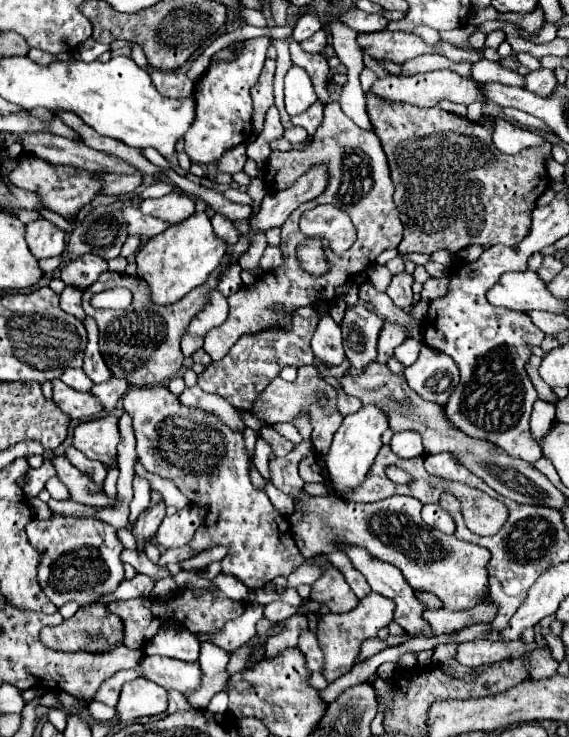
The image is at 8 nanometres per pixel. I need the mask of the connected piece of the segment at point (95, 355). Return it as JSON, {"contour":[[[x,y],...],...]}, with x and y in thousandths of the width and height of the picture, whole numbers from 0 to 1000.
{"contour":[[[148,431],[148,442],[151,442],[151,450],[155,450],[155,469],[151,469],[151,480],[148,480],[148,505],[155,507],[155,513],[165,518],[165,521],[176,521],[176,518],[186,518],[197,507],[193,502],[186,499],[183,494],[183,486],[172,475],[172,448],[169,448],[169,437],[162,437],[162,431]]]}

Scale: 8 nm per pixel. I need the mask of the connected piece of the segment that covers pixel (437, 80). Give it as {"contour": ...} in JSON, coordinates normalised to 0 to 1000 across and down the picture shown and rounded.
{"contour":[[[766,95],[766,98],[745,98],[728,103],[678,103],[671,109],[661,109],[650,119],[661,130],[689,138],[721,138],[731,144],[766,144],[773,136],[791,136],[805,141],[830,141],[830,138],[854,138],[851,122],[844,122],[844,114],[830,106],[815,106],[794,95]]]}

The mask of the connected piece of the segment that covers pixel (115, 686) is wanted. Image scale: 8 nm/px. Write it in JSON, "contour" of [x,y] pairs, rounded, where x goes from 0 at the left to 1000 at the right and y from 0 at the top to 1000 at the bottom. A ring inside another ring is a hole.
{"contour":[[[246,906],[204,912],[197,920],[190,920],[190,923],[176,931],[176,936],[172,936],[172,942],[165,944],[165,950],[183,953],[183,955],[190,955],[190,958],[204,958],[214,928],[225,925],[225,923],[236,923],[236,920],[243,920],[243,917],[246,917]]]}

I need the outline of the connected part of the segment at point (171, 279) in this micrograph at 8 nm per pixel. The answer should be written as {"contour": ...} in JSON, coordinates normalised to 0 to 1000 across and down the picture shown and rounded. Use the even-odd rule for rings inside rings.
{"contour":[[[344,288],[320,304],[295,307],[288,315],[260,326],[239,345],[243,374],[257,380],[264,404],[274,412],[302,412],[323,404],[337,391],[362,383],[366,372],[380,366],[397,345],[397,331],[376,320],[362,288]]]}

